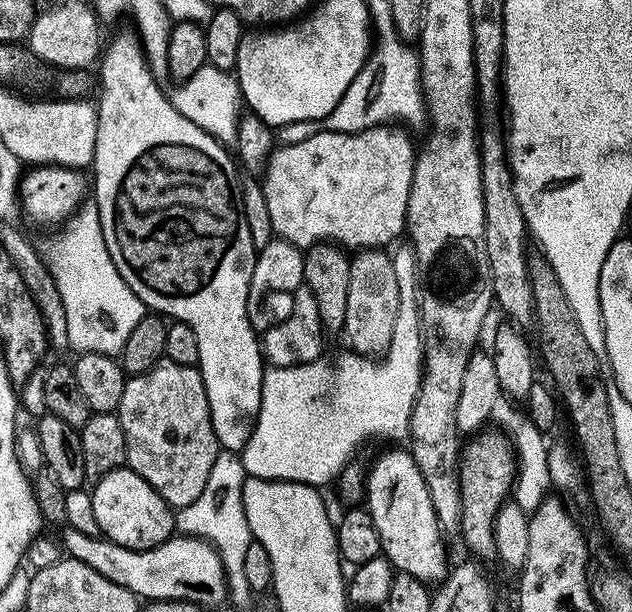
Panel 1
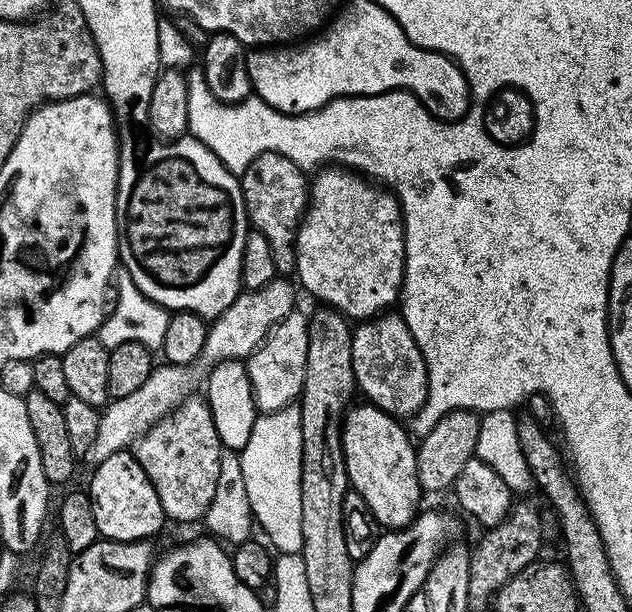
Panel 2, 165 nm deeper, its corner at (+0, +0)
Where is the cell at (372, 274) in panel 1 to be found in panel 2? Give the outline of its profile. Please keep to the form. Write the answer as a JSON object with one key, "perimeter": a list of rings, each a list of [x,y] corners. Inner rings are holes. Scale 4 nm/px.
{"perimeter":[[[389,310],[367,322],[355,325],[352,333],[352,365],[356,375],[356,387],[362,393],[363,399],[369,404],[375,404],[384,412],[397,418],[411,418],[424,407],[428,397],[428,371],[422,358],[422,350],[418,342],[414,342],[414,334],[406,326],[403,315]]]}

